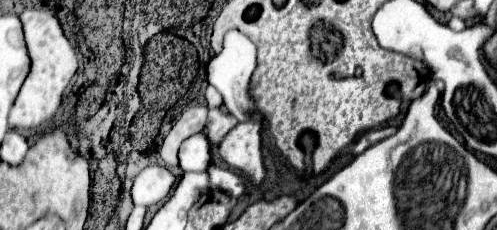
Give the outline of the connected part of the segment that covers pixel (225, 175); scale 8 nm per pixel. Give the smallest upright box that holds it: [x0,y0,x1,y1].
[207,164,245,197]

